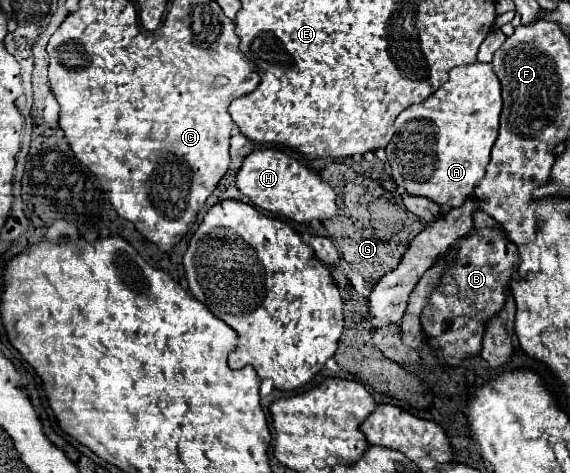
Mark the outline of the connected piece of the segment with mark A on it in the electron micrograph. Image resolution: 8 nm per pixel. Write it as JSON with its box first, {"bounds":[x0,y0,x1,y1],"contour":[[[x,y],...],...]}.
{"bounds":[385,62,501,208],"contour":[[[473,62],[451,70],[449,80],[435,94],[431,94],[419,104],[409,106],[395,120],[395,136],[385,148],[393,180],[407,192],[427,196],[439,206],[447,208],[461,206],[485,176],[491,148],[499,134],[499,114],[501,114],[501,84],[491,64]]]}

